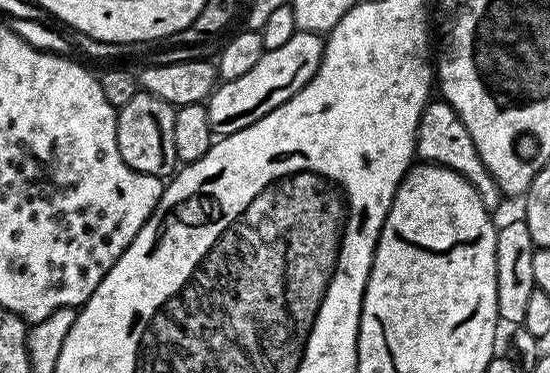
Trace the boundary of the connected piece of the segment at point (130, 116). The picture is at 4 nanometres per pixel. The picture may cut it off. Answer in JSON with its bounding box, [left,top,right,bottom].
[117,93,178,180]

